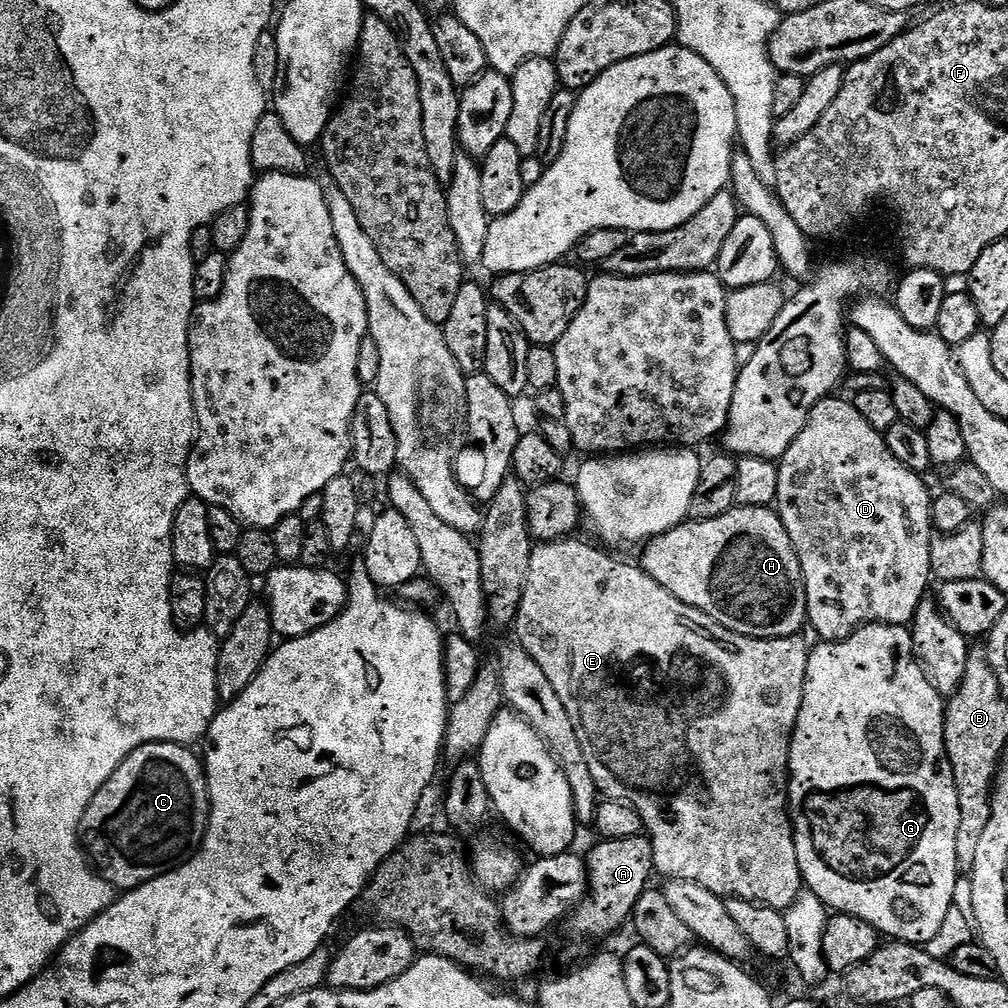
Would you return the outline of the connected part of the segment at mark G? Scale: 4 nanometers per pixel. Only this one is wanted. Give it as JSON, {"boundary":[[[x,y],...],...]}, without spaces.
{"boundary":[[[866,624],[850,638],[820,642],[817,645],[808,654],[802,710],[798,714],[788,755],[788,806],[792,830],[796,834],[800,874],[804,877],[807,891],[815,894],[833,913],[858,918],[893,941],[925,946],[941,929],[947,911],[953,906],[954,888],[958,879],[956,843],[960,811],[954,770],[944,745],[945,697],[932,685],[924,665],[917,660],[912,647],[912,634],[907,627],[899,624]]]}

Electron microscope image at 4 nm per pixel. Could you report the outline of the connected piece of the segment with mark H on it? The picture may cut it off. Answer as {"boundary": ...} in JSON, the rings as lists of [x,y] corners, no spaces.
{"boundary":[[[737,506],[718,518],[693,520],[671,528],[666,534],[656,536],[643,545],[644,572],[658,586],[670,590],[686,606],[702,610],[714,622],[726,630],[737,632],[750,638],[773,640],[801,635],[808,624],[808,599],[802,578],[802,566],[782,526],[782,518],[771,507],[745,508]]]}

